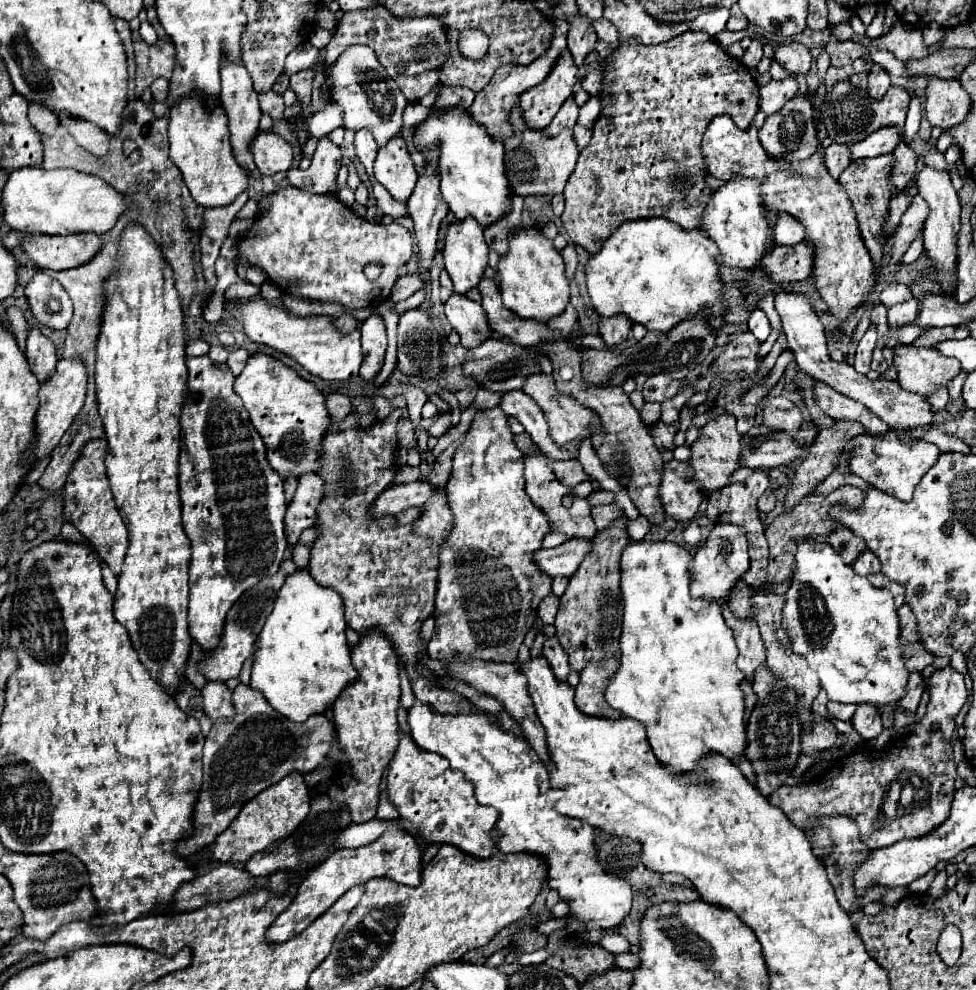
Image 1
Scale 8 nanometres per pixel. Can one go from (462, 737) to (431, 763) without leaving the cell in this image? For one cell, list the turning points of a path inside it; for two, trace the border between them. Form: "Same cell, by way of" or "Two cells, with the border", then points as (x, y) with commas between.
Two cells, with the border (411, 735), (414, 743), (420, 749), (441, 755), (450, 762), (452, 769), (462, 772), (463, 776), (473, 785), (475, 798)

